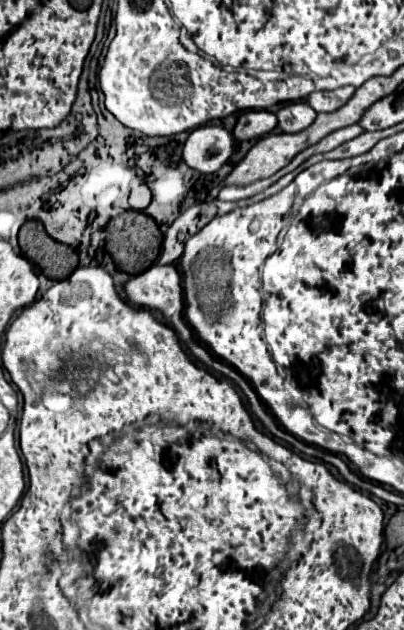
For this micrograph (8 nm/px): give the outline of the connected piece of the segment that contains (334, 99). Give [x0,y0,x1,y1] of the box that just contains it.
[306,86,356,112]

